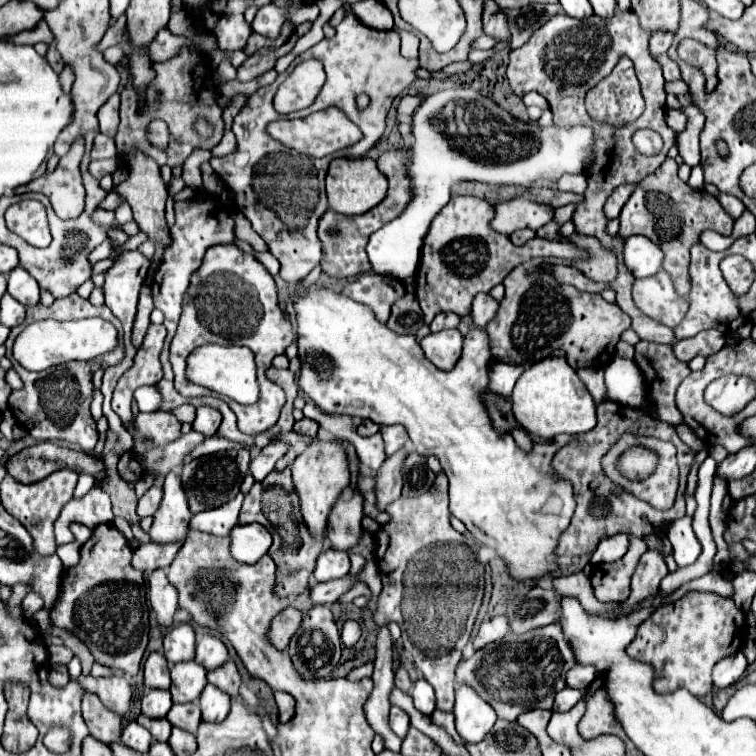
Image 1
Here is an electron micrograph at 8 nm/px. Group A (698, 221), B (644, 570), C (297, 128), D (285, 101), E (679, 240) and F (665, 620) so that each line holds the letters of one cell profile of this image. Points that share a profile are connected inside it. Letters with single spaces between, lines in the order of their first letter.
A E
B
C
D
F

